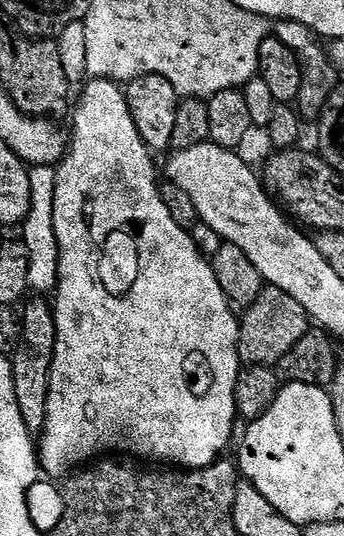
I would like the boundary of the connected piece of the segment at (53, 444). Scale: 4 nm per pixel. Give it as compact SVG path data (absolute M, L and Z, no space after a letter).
M90 79L85 82L82 91L82 98L79 101L77 98L76 108L72 113L74 137L72 133L68 152L56 169L54 222L56 243L60 247L58 288L52 301L56 319L56 355L50 368L48 415L40 434L40 469L47 478L65 478L103 455L126 455L122 453L131 453L146 461L163 461L166 464L163 466L181 467L186 471L203 469L205 465L219 460L221 453L218 452L229 443L230 436L234 433L234 421L238 417L236 383L240 372L240 321L228 307L228 299L224 299L220 283L216 283L213 264L196 247L193 236L176 225L172 211L168 211L165 206L161 197L159 170L158 173L154 170L154 161L150 158L153 157L152 150L144 143L144 139L140 139L140 131L136 131L136 119L132 119L125 88L117 81Z

